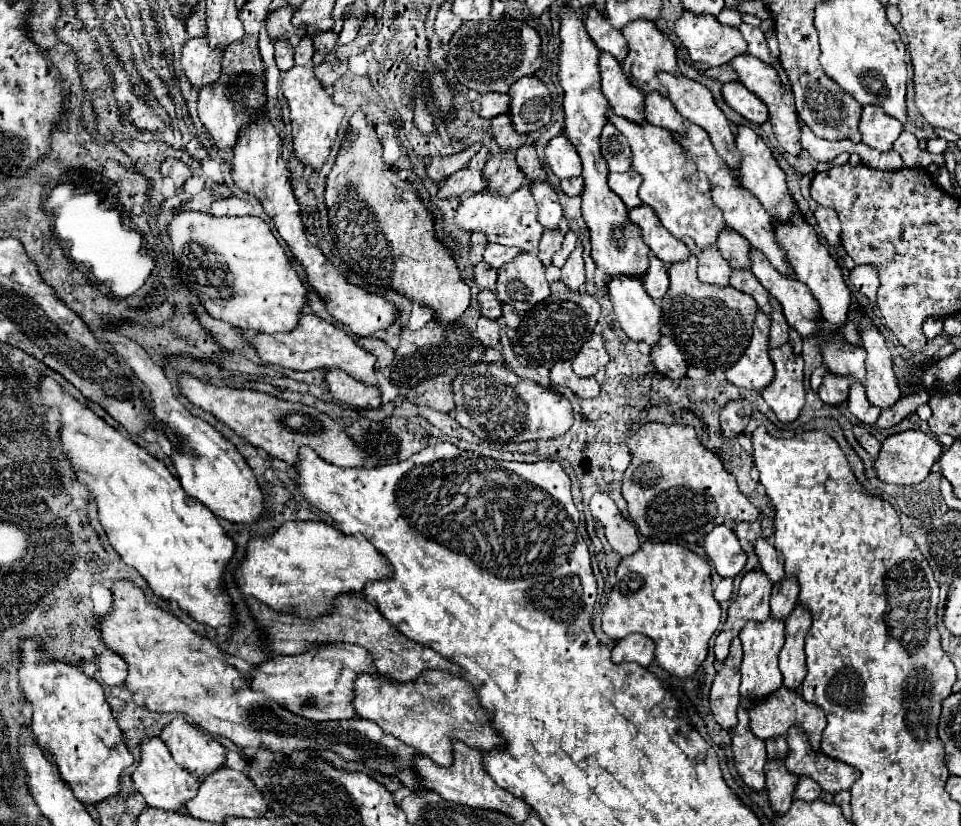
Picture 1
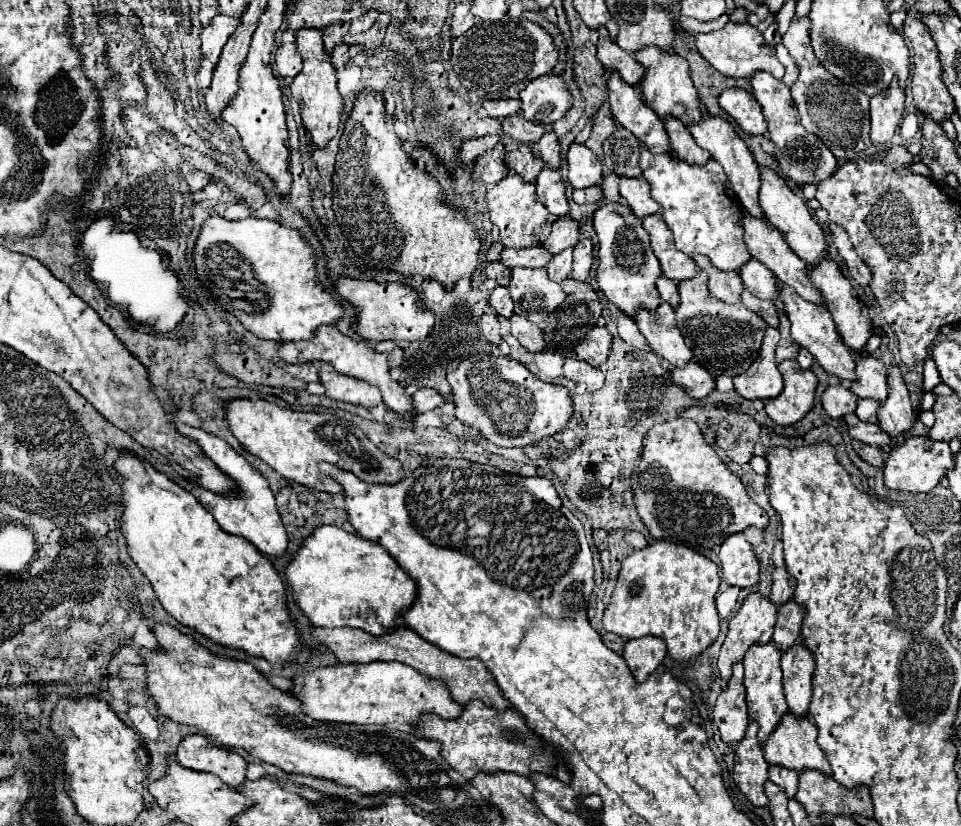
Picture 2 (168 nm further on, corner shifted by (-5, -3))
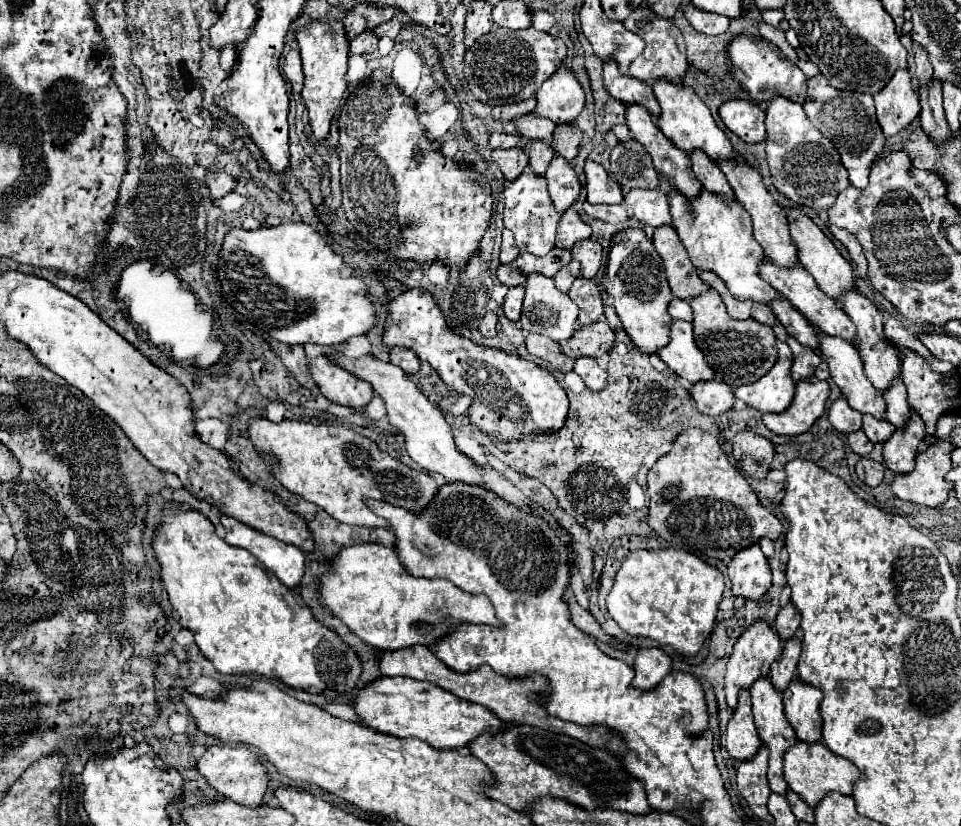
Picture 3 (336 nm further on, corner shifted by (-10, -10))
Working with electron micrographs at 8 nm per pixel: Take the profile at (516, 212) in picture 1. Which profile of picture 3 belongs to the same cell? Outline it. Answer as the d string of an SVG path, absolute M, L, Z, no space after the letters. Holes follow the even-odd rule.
M526 170L522 172L522 176L518 176L518 180L510 182L502 194L504 194L504 226L514 234L520 252L546 256L554 248L556 226L560 220L560 214L556 212L552 198L548 194L546 178L534 176L534 172Z

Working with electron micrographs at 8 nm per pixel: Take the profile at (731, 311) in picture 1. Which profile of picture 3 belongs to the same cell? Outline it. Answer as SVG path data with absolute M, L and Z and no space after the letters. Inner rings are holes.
M708 290L706 294L690 300L690 306L694 310L696 344L706 354L708 364L714 368L716 380L722 380L728 386L752 384L752 382L760 380L776 364L776 358L778 358L776 336L770 326L754 322L752 318L750 320L732 320L726 314L720 294L714 290ZM730 334L738 334L738 338L734 340Z

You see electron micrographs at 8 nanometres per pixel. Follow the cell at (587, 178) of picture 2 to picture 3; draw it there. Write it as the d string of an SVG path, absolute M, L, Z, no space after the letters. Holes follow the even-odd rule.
M586 160L584 174L586 174L586 190L588 190L590 204L620 204L622 202L624 194L620 186L608 176L608 172L600 164Z

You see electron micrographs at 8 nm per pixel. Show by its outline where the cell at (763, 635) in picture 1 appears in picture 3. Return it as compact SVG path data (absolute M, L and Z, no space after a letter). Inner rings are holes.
M768 678L756 680L750 688L750 696L752 696L752 712L754 712L754 724L758 730L760 740L770 748L770 768L768 768L768 784L770 790L786 796L786 780L784 780L784 754L788 752L788 748L796 742L796 734L790 728L786 716L784 716L784 706L782 706L782 692L778 692L776 688L772 688L772 684L768 682ZM784 742L792 742L792 744L784 744Z

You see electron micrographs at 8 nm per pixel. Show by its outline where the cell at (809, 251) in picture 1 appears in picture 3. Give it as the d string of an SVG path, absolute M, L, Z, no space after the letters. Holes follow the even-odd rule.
M846 292L846 296L842 296L840 304L842 304L842 310L856 324L856 330L858 330L856 348L860 350L860 356L864 360L864 370L866 370L868 380L880 392L888 390L890 384L900 376L900 352L884 336L884 320L882 320L882 314L876 310L876 306L866 296L862 296L858 292Z

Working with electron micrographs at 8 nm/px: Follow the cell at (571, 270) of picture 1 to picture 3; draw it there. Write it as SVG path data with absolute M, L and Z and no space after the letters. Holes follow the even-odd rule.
M582 240L578 244L574 244L574 258L582 264L582 276L586 278L594 278L598 268L600 268L600 260L602 260L602 246L594 240Z

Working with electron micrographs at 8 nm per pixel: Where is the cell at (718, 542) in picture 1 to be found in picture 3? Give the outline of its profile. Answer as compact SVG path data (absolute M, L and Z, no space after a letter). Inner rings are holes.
M754 544L728 564L728 578L732 582L732 594L748 600L760 600L772 586L772 572L760 546Z

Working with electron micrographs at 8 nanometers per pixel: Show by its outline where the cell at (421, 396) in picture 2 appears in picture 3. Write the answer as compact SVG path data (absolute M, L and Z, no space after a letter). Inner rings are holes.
M456 394L456 396L446 396L438 402L438 408L444 412L444 414L466 414L468 408L470 408L472 400L468 396L462 396L462 394Z

